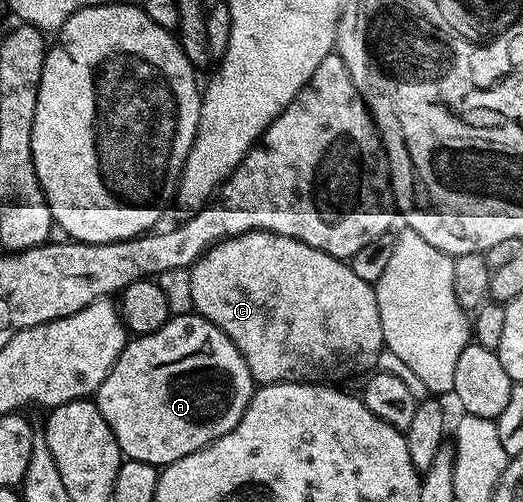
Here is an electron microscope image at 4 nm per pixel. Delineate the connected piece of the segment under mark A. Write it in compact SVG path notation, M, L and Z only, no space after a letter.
M191 312L169 317L162 328L149 334L133 337L125 342L124 351L120 353L118 360L110 368L106 380L102 380L102 384L96 390L94 401L98 412L102 412L102 420L106 420L106 424L110 424L110 432L114 432L114 440L125 459L133 458L139 462L163 468L170 465L174 460L182 460L182 456L190 456L190 452L198 452L202 448L206 448L211 442L226 436L226 432L233 430L238 424L238 420L242 420L242 412L246 412L246 408L250 404L253 389L254 379L250 368L246 364L242 352L238 352L238 348L230 340L230 336L226 336L226 332L219 330L214 323L206 320L202 315Z

